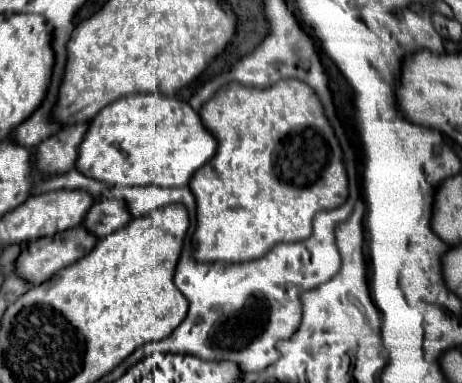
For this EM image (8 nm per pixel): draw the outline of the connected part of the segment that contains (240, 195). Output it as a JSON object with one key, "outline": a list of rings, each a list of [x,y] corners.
{"outline":[[[281,79],[265,89],[227,83],[203,105],[199,115],[217,137],[219,149],[189,183],[197,197],[197,229],[193,235],[195,259],[229,263],[259,259],[277,243],[307,239],[319,209],[335,209],[347,201],[349,181],[343,151],[325,117],[323,103],[307,83],[299,79]]]}

